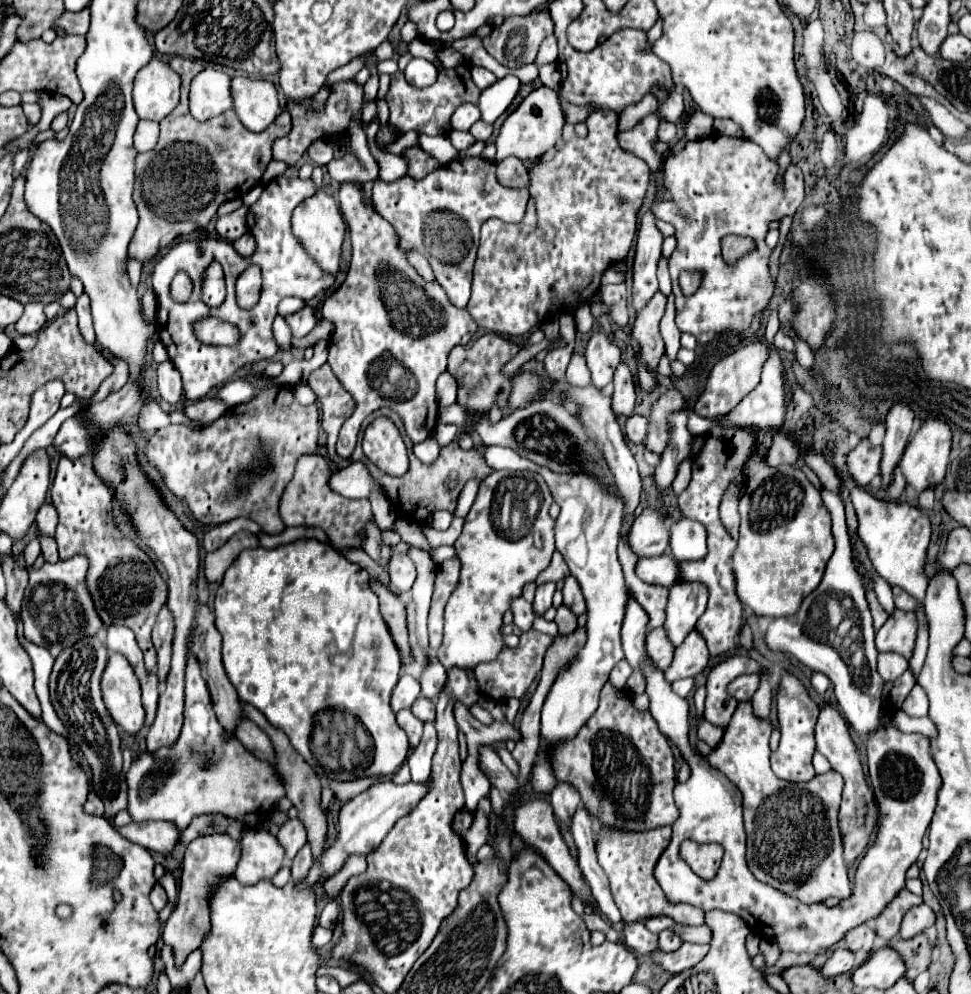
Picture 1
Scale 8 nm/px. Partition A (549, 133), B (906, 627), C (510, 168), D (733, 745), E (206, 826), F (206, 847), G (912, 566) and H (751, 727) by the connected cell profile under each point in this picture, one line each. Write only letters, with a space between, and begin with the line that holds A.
A
B
C
D H
E
F
G

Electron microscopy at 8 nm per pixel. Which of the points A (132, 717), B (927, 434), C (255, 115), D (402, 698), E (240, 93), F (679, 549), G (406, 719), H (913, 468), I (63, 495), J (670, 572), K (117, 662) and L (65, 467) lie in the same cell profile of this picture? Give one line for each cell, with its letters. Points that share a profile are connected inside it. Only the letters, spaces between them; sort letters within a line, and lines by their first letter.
A K
B H
C E
D
F
G
I L
J

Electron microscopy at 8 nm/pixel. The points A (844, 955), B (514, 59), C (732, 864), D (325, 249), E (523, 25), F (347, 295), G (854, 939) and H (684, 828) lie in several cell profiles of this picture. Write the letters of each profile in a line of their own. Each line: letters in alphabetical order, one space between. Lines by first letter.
A
B E
C H
D
F
G

